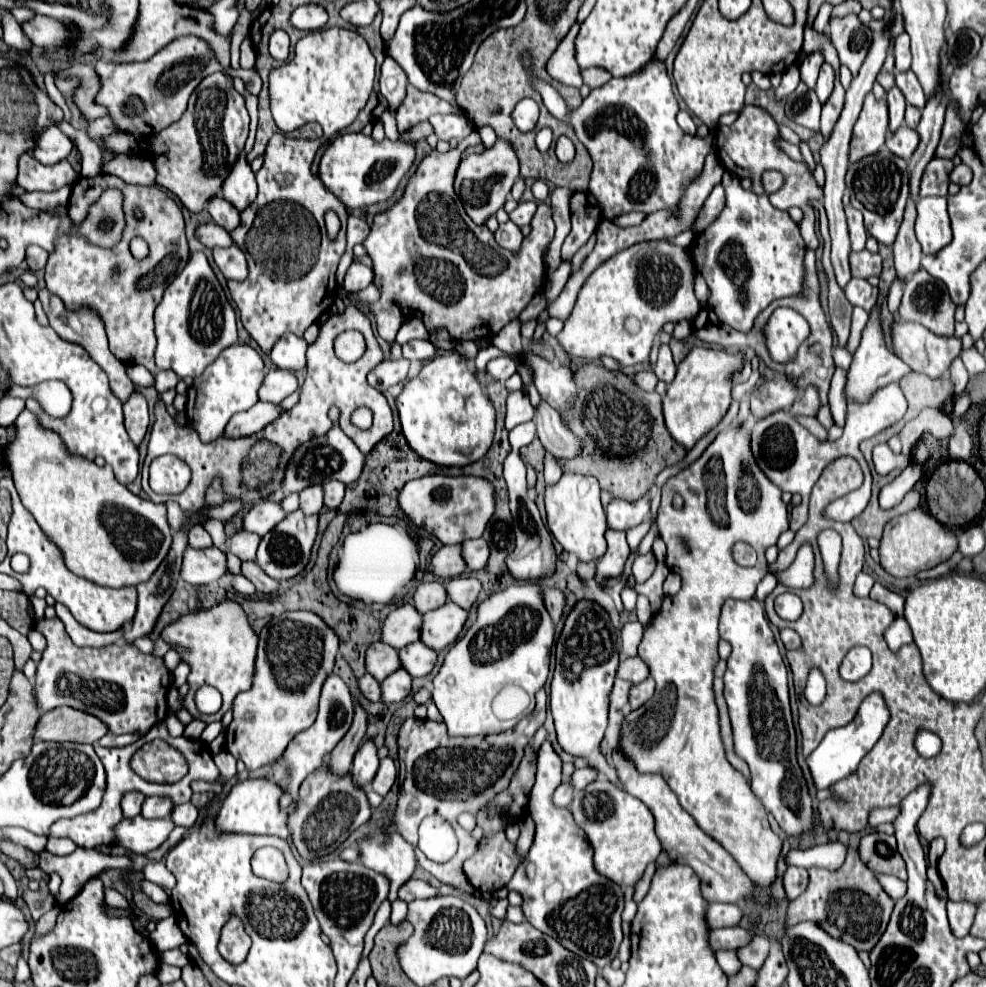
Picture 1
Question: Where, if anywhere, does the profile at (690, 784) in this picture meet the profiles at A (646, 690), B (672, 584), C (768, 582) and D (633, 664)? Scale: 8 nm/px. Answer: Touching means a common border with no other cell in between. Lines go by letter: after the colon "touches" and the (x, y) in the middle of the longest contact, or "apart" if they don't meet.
A: touches (649, 697)
B: touches (680, 586)
C: touches (758, 584)
D: touches (644, 662)

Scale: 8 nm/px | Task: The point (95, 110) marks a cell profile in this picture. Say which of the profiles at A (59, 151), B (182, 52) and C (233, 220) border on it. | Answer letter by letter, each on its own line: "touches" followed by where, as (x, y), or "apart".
A: apart
B: touches (98, 90)
C: apart

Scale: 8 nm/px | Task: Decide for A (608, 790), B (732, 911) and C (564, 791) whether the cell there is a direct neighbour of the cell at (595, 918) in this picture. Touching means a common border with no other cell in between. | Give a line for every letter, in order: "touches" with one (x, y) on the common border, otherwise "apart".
A: touches (592, 851)
B: apart
C: touches (552, 798)

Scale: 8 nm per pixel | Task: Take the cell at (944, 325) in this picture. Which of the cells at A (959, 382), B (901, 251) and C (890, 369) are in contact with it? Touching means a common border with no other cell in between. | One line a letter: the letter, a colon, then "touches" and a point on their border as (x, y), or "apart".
A: apart
B: touches (913, 273)
C: apart

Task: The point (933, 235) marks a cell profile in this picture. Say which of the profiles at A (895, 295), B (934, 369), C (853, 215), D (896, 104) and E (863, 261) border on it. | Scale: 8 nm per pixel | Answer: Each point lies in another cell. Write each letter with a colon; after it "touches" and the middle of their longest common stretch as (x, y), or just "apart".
A: apart
B: apart
C: apart
D: apart
E: apart

